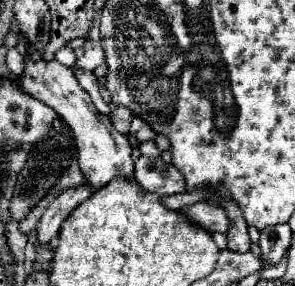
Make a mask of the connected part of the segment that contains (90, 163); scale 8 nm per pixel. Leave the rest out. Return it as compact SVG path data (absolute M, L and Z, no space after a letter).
M43 59L37 63L25 61L25 73L21 77L21 87L31 97L55 109L57 115L63 117L63 121L69 125L75 145L77 145L79 167L95 191L107 185L113 177L121 177L121 175L133 177L133 159L131 159L129 139L115 131L107 115L97 113L95 105L91 103L91 97L81 89L71 69L67 69L59 61L51 61L51 63L45 63Z

